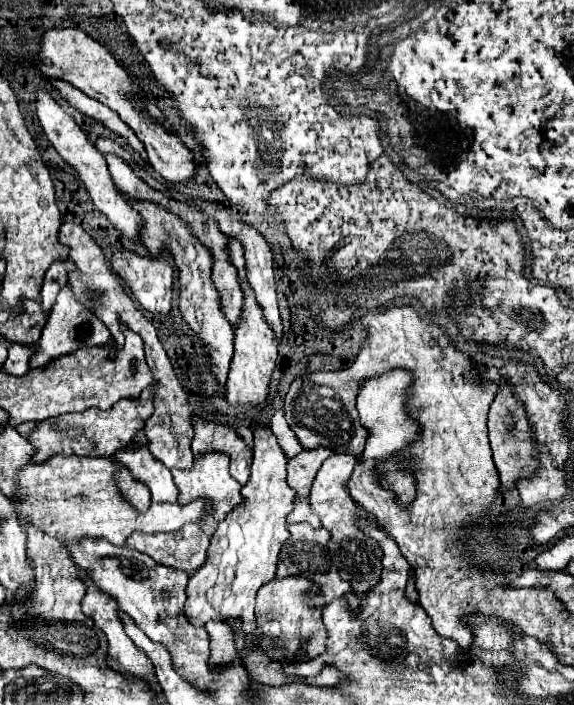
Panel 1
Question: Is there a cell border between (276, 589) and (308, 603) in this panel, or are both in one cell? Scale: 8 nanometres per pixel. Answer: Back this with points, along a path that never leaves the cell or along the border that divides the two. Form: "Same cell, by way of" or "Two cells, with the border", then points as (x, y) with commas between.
Same cell, by way of (292, 598)

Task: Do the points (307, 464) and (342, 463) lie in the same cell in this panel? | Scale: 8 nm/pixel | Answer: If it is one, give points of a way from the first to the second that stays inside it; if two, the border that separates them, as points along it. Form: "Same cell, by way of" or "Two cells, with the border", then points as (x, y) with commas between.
Two cells, with the border (322, 527), (320, 518), (311, 510), (309, 496), (319, 468), (334, 453)

